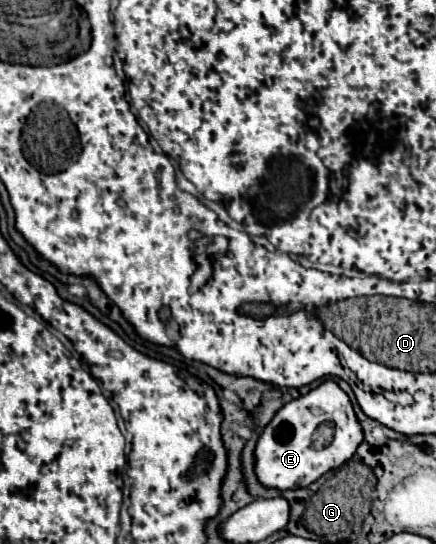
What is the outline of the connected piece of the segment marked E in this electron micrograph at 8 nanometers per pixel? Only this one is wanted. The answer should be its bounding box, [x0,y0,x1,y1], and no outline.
[254,380,364,490]

